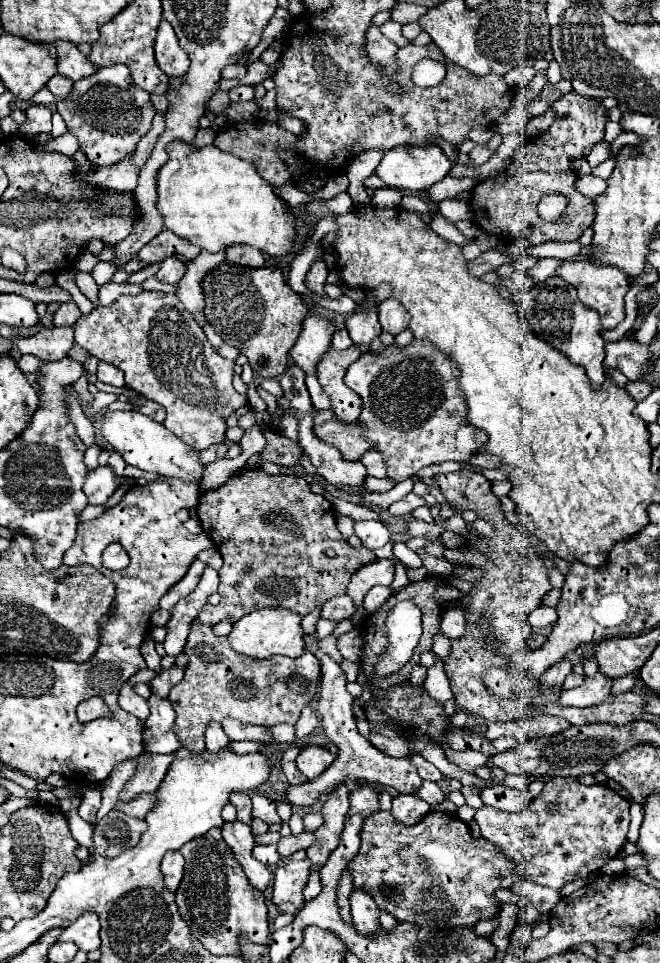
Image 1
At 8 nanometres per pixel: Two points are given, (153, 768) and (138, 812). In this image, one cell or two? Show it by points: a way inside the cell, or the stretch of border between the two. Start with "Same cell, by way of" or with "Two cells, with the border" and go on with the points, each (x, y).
Two cells, with the border (119, 802), (126, 802), (135, 799), (139, 794), (155, 793)

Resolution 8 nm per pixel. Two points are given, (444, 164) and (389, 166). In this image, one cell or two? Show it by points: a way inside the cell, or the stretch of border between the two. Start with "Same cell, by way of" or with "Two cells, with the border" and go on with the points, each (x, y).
Same cell, by way of (416, 170)

